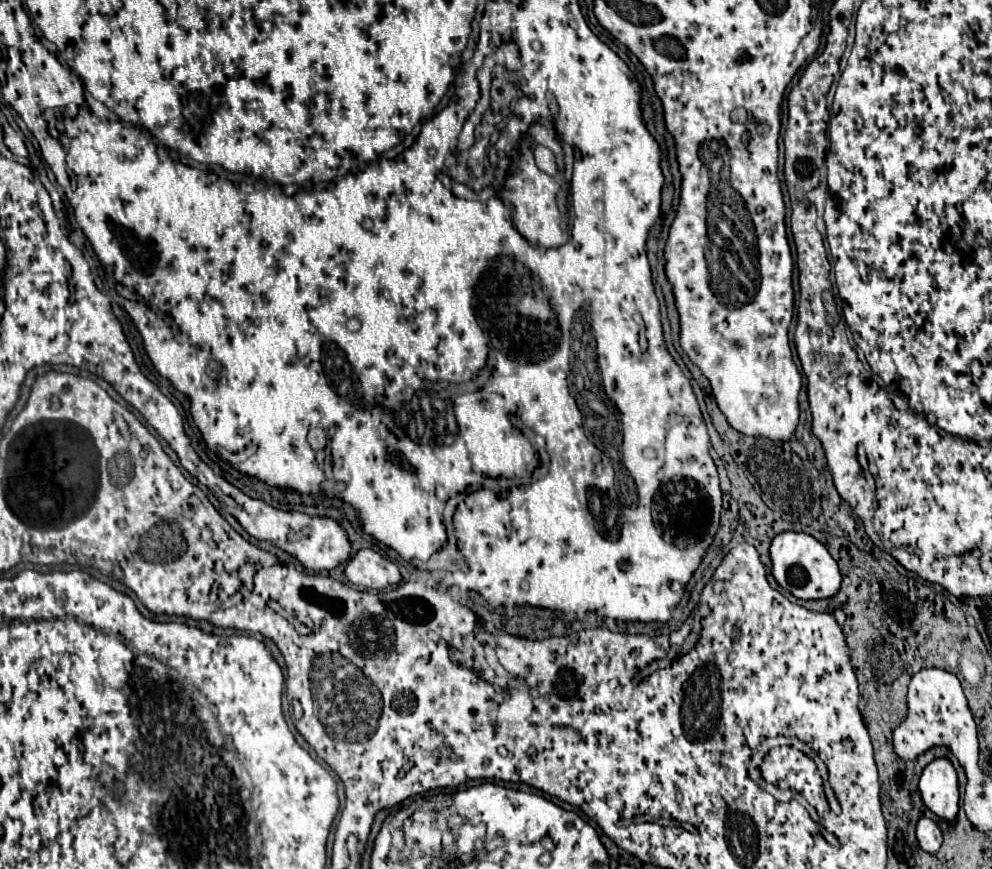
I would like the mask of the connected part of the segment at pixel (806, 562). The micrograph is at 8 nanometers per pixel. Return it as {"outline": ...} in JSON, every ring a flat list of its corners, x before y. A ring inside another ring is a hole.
{"outline":[[802,532,778,534,770,546,770,558,776,582,800,600,824,600,832,598,840,590,842,574,838,570,836,560,830,556,826,546,820,544,816,538,812,538,810,534]]}

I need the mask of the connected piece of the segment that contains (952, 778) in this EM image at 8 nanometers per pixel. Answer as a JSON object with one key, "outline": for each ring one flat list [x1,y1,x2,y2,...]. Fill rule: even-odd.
{"outline":[[948,758,932,760,920,776,920,794,928,810,952,822,958,814,958,776]]}

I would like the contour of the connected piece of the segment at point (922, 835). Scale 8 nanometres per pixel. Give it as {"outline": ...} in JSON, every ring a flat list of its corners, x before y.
{"outline":[[920,818,916,828,916,838,922,850,926,852,938,852,942,846,942,830,940,826,930,818]]}

